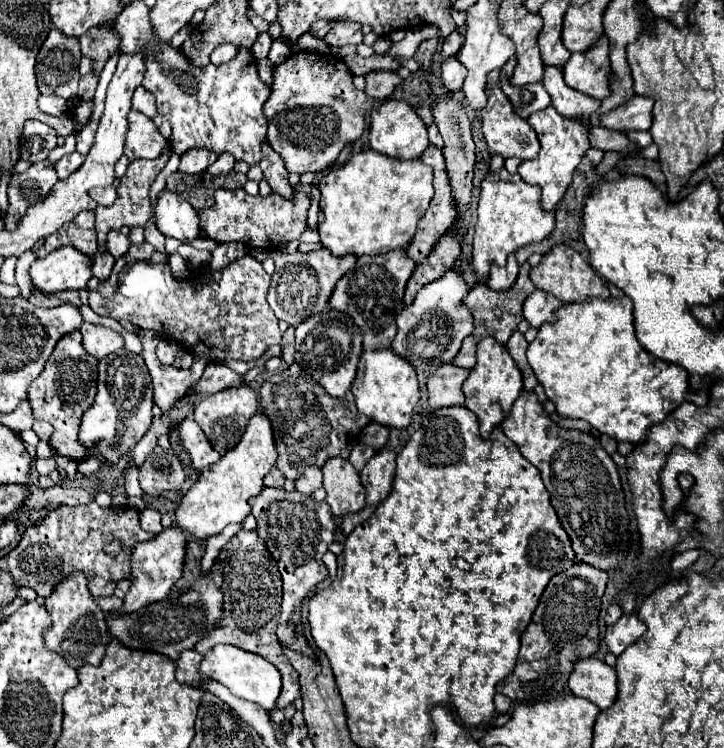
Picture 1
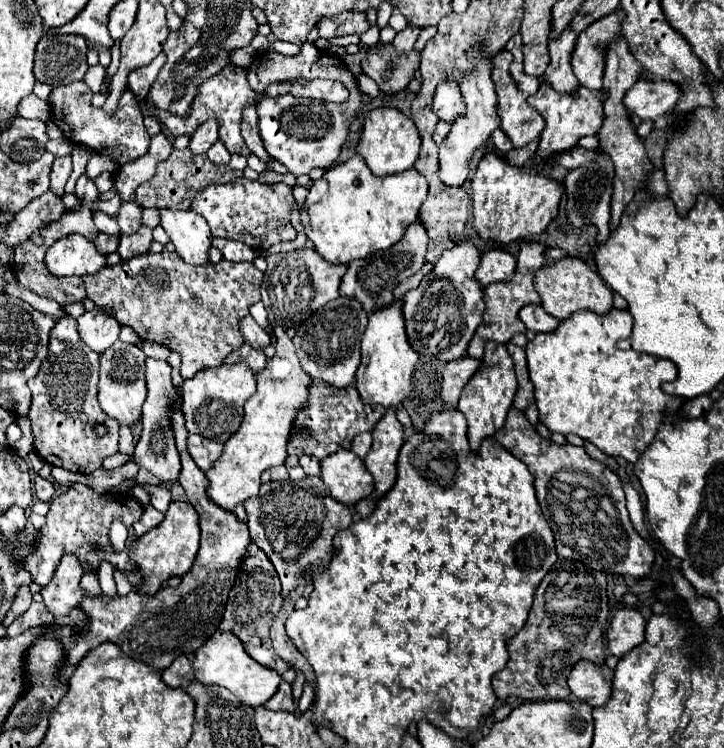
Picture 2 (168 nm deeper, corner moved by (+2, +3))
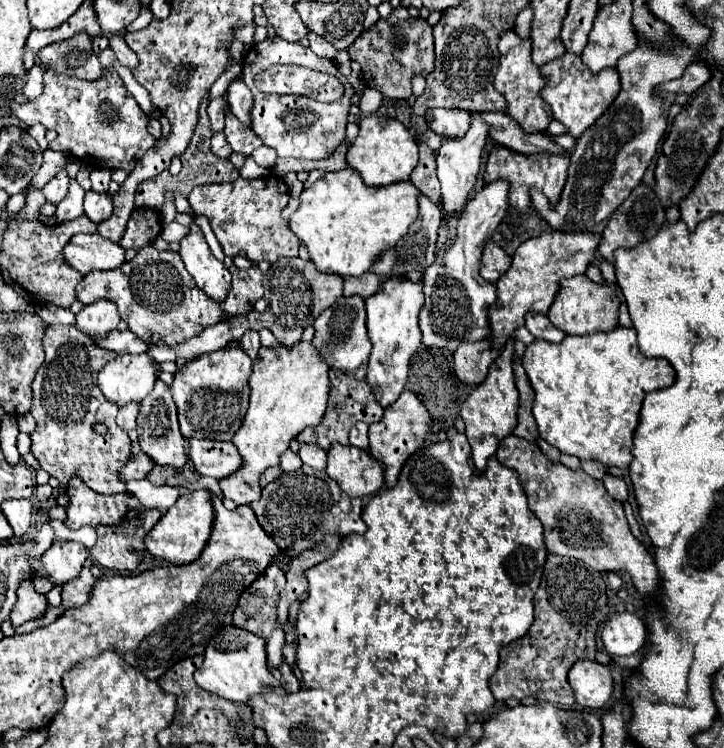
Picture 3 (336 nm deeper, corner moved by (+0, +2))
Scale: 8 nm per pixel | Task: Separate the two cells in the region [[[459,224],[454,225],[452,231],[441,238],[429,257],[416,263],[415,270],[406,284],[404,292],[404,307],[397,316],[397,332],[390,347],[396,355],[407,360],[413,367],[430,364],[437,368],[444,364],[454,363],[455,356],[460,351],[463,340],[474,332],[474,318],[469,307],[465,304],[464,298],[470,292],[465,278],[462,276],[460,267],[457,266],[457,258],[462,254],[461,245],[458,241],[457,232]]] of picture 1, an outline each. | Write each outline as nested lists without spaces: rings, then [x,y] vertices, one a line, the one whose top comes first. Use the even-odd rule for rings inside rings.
[[[459,224],[454,225],[452,231],[441,238],[429,257],[416,263],[415,270],[406,284],[404,292],[404,305],[411,304],[420,288],[429,282],[441,278],[449,268],[457,266],[457,258],[462,254],[457,232]]]
[[[458,266],[449,268],[444,276],[420,288],[413,302],[404,305],[397,316],[397,332],[390,345],[396,355],[413,367],[430,364],[438,368],[454,363],[463,340],[474,332],[474,318],[464,301],[469,292],[470,286]]]

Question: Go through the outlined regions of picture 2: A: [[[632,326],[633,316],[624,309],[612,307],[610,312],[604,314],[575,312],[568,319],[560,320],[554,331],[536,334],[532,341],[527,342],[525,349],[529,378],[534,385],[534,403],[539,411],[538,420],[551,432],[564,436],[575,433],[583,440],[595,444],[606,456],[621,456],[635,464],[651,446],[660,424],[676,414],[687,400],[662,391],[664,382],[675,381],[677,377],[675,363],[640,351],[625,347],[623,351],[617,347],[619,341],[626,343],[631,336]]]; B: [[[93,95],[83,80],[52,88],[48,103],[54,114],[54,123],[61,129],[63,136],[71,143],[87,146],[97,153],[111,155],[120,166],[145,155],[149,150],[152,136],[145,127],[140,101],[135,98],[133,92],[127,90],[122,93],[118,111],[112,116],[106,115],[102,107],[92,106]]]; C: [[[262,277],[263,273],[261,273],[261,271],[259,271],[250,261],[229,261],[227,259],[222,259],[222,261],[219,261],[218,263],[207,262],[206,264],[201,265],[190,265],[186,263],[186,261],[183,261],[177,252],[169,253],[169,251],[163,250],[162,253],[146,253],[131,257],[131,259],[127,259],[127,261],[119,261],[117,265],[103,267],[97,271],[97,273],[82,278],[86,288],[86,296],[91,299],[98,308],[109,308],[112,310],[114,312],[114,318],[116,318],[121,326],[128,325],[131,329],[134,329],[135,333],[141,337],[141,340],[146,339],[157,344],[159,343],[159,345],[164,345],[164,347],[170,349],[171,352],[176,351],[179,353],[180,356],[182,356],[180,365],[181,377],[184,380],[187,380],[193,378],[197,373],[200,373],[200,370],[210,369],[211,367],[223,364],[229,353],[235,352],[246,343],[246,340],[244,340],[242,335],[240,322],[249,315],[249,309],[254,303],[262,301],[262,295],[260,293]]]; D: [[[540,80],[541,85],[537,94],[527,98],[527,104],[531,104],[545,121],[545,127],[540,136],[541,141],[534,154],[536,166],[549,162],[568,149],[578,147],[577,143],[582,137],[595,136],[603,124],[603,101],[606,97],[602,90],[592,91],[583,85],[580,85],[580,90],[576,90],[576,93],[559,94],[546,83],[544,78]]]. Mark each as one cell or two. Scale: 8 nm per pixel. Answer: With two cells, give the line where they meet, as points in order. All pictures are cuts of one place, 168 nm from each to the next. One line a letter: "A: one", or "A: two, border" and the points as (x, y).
A: one
B: one
C: one
D: one

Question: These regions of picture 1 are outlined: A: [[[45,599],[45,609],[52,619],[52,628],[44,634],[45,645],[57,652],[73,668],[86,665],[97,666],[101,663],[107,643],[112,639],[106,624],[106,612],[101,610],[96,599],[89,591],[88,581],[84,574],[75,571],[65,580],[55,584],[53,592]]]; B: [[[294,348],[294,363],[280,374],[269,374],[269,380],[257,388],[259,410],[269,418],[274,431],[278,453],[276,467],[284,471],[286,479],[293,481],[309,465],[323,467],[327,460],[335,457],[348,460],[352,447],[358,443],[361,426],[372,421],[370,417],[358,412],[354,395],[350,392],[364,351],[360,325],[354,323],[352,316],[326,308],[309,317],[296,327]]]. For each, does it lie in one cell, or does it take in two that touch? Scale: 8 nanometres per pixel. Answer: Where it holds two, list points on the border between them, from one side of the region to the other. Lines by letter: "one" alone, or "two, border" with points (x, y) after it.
A: one
B: two, border (294, 363), (306, 371), (331, 395), (342, 397), (349, 392)

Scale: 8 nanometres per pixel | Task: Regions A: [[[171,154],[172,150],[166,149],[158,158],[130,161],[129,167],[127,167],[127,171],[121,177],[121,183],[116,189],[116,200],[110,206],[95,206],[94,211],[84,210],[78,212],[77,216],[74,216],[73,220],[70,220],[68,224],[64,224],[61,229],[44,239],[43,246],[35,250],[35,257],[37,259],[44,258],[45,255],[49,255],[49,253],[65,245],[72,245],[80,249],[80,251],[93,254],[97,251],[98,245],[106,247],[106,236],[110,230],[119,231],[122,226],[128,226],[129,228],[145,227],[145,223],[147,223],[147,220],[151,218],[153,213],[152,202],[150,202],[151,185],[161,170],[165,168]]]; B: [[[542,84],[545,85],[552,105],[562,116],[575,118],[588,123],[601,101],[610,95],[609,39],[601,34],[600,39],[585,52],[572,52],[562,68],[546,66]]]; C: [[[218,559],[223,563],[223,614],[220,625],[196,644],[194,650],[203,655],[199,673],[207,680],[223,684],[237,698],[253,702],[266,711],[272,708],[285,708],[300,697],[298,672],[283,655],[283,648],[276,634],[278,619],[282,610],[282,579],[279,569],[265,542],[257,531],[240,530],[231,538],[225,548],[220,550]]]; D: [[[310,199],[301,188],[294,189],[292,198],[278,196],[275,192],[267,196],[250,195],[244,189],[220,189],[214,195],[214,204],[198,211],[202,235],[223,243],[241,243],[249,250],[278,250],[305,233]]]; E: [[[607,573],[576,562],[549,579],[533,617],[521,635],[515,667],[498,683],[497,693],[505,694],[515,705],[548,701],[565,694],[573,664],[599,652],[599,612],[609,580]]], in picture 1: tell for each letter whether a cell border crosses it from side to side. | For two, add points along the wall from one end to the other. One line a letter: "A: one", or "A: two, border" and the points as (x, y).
A: two, border (94, 211), (95, 228), (98, 244)
B: two, border (562, 68), (563, 79), (566, 83), (574, 89), (596, 97), (600, 101)
C: two, border (203, 655), (214, 645), (225, 643), (270, 661), (281, 677), (276, 706)
D: one
E: one

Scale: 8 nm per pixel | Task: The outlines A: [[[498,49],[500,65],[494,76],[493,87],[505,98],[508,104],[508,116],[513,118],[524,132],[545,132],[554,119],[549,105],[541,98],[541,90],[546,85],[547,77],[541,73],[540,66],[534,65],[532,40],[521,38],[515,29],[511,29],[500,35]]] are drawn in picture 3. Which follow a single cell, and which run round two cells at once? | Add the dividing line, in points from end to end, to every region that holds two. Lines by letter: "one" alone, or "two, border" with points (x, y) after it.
A: one

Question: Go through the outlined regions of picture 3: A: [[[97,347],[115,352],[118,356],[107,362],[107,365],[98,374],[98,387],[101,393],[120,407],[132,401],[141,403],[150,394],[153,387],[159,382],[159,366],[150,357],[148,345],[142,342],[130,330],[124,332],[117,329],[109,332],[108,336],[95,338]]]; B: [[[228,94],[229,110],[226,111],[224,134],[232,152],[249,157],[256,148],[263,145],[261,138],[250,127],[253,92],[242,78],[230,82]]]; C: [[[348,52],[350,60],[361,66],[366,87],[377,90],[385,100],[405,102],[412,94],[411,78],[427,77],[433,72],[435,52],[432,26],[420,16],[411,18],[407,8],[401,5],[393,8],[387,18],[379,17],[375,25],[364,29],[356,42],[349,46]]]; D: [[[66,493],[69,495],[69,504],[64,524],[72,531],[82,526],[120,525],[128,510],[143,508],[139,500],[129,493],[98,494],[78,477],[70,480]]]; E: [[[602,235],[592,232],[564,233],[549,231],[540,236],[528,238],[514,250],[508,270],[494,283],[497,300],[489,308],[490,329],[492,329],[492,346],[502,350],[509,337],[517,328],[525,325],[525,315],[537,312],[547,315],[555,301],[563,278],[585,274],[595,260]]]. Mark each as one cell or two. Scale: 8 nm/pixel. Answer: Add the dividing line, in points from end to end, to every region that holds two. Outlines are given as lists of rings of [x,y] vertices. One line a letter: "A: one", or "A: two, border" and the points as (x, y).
A: two, border (147, 353), (143, 351), (118, 355)
B: two, border (229, 109), (244, 125), (249, 127)
C: one
D: one
E: one

